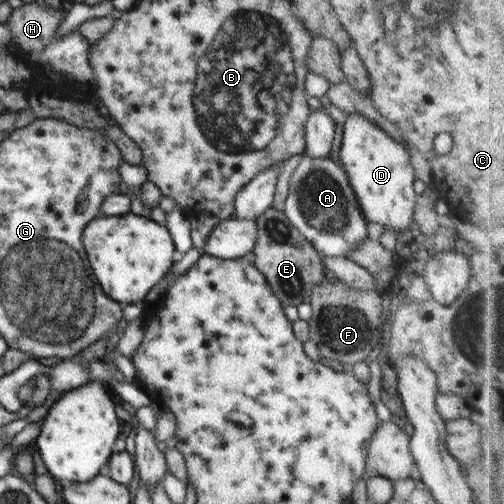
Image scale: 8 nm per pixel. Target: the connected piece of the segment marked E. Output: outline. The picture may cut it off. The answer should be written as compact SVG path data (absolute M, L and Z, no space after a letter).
M270 208L256 218L258 238L252 249L252 264L265 276L272 292L286 306L308 303L312 287L324 279L324 265L320 253L291 224L282 210Z

